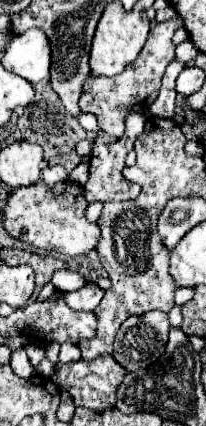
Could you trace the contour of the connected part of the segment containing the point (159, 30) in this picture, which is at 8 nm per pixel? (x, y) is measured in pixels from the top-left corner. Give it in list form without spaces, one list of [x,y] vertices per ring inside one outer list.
[[[180,16],[158,22],[150,34],[148,40],[140,52],[140,56],[124,68],[124,72],[104,78],[104,76],[90,76],[84,82],[82,96],[80,96],[80,110],[82,112],[92,112],[98,116],[98,124],[104,132],[108,132],[114,138],[120,138],[124,134],[124,120],[130,112],[146,112],[150,104],[156,100],[162,84],[162,76],[166,72],[166,66],[174,60],[174,44],[172,36],[178,28],[182,28],[184,22]]]

